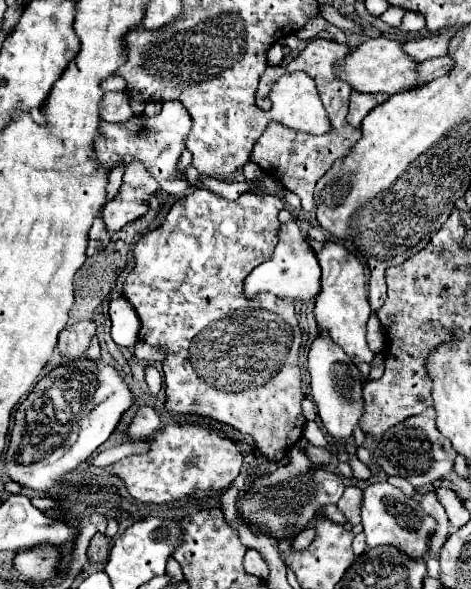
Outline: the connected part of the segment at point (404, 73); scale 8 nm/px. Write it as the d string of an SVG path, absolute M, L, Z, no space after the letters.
M374 37L358 45L352 53L346 55L346 59L340 63L340 79L348 81L352 89L360 93L402 93L418 87L420 77L418 77L418 61L414 61L406 51L404 43L388 37Z

